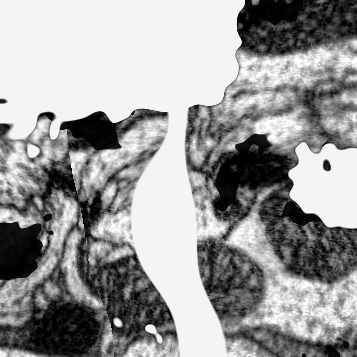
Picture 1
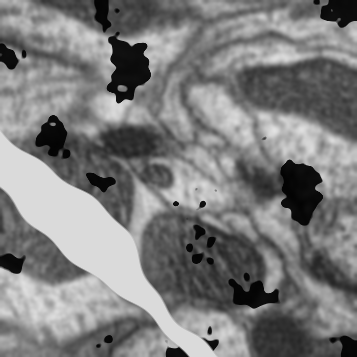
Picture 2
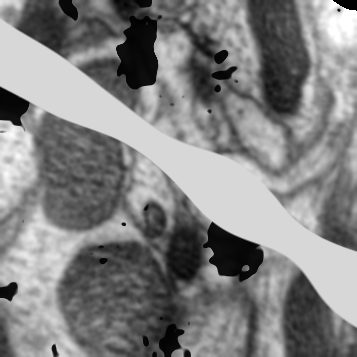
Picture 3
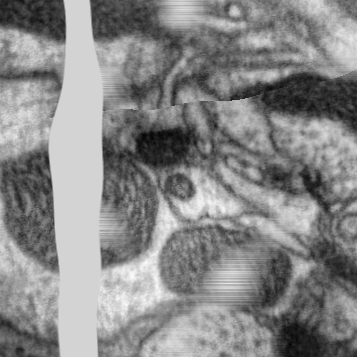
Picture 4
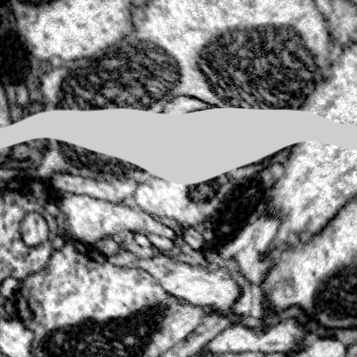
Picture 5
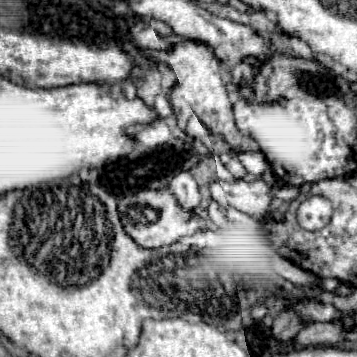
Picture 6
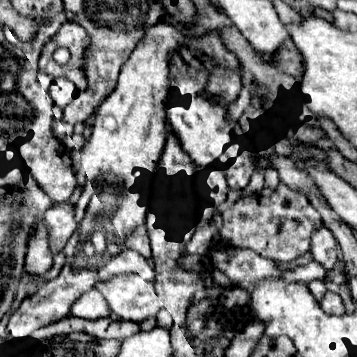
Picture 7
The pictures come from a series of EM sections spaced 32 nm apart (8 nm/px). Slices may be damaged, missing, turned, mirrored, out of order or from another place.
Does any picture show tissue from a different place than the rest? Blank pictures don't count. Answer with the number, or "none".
7

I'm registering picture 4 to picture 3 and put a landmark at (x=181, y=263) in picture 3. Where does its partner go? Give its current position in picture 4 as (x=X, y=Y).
(x=151, y=149)

